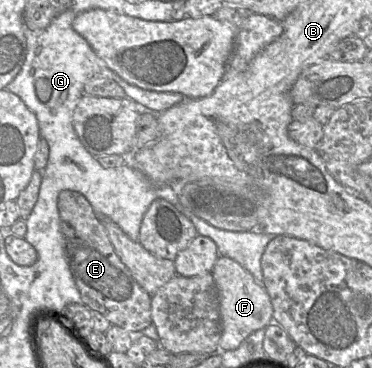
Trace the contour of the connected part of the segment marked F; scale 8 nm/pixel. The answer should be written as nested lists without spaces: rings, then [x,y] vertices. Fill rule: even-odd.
[[[219,256],[212,268],[211,275],[219,293],[222,321],[219,351],[234,350],[238,348],[251,333],[259,329],[265,329],[273,321],[272,303],[263,283],[257,283],[252,274],[230,258]]]

